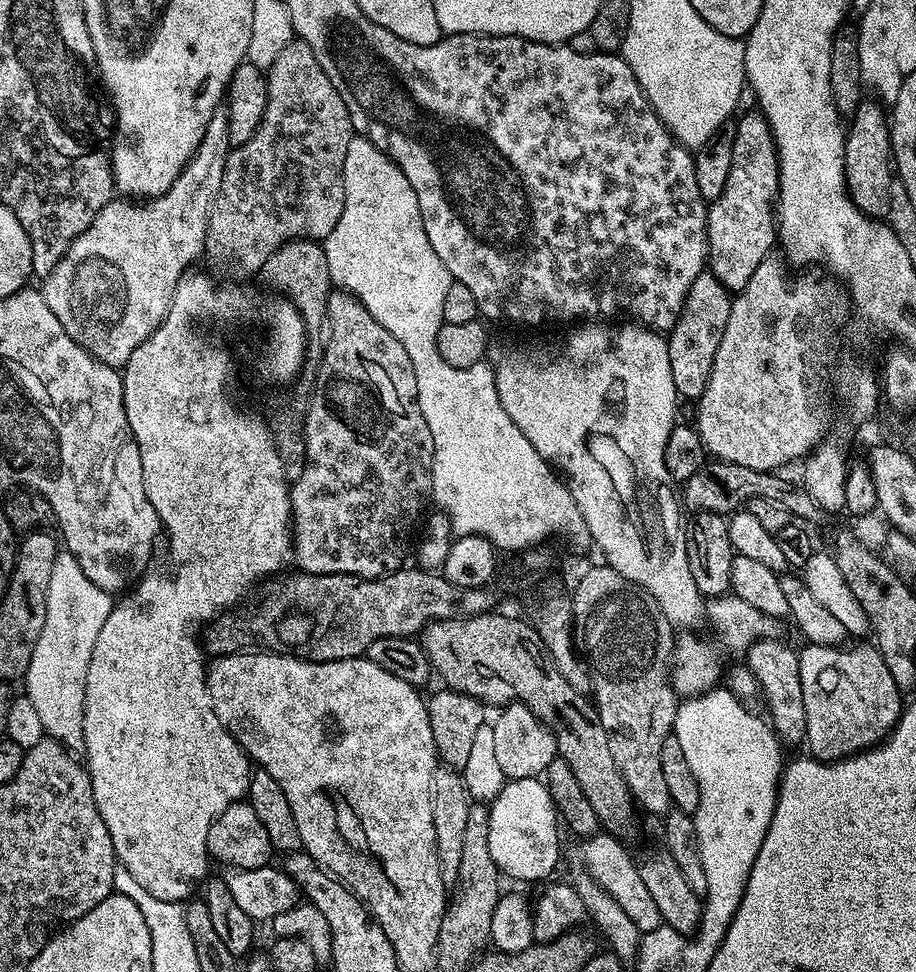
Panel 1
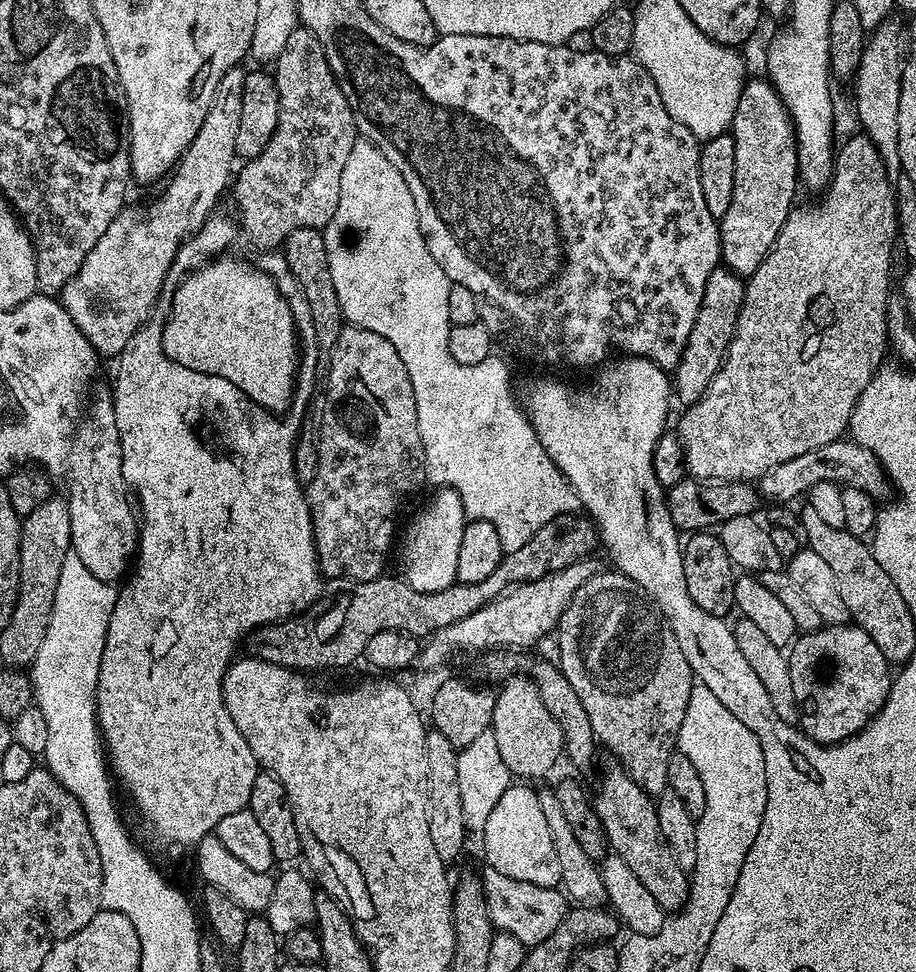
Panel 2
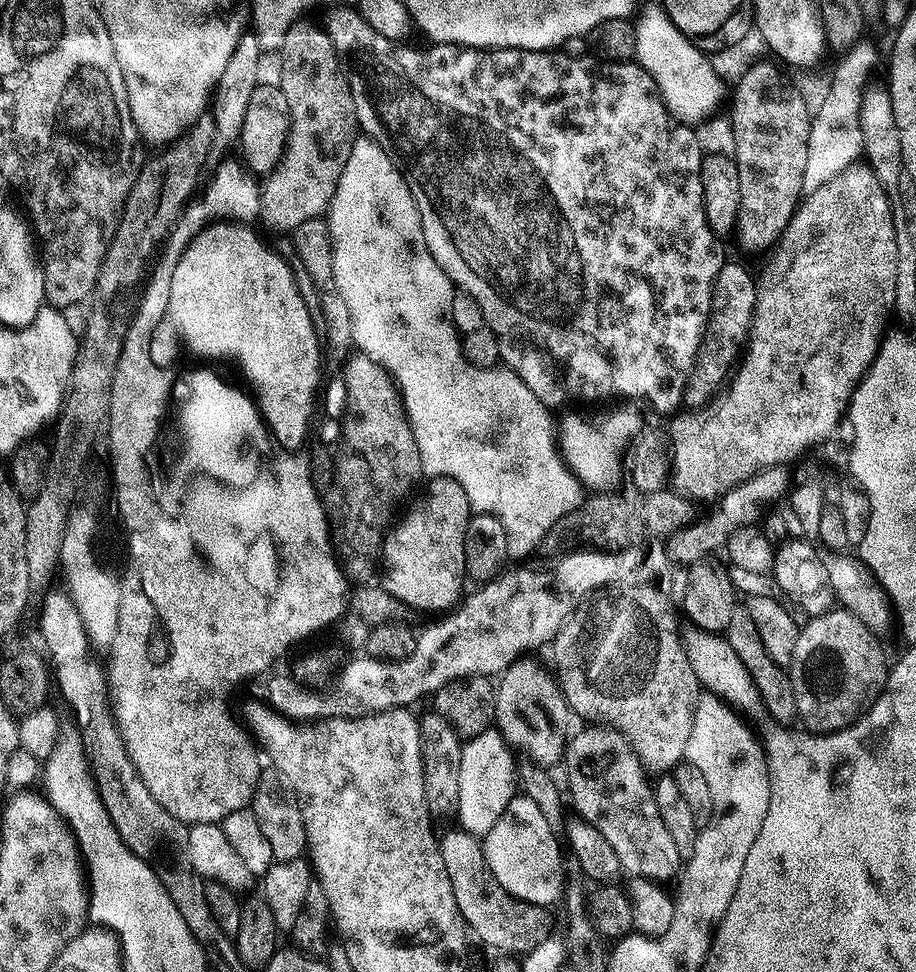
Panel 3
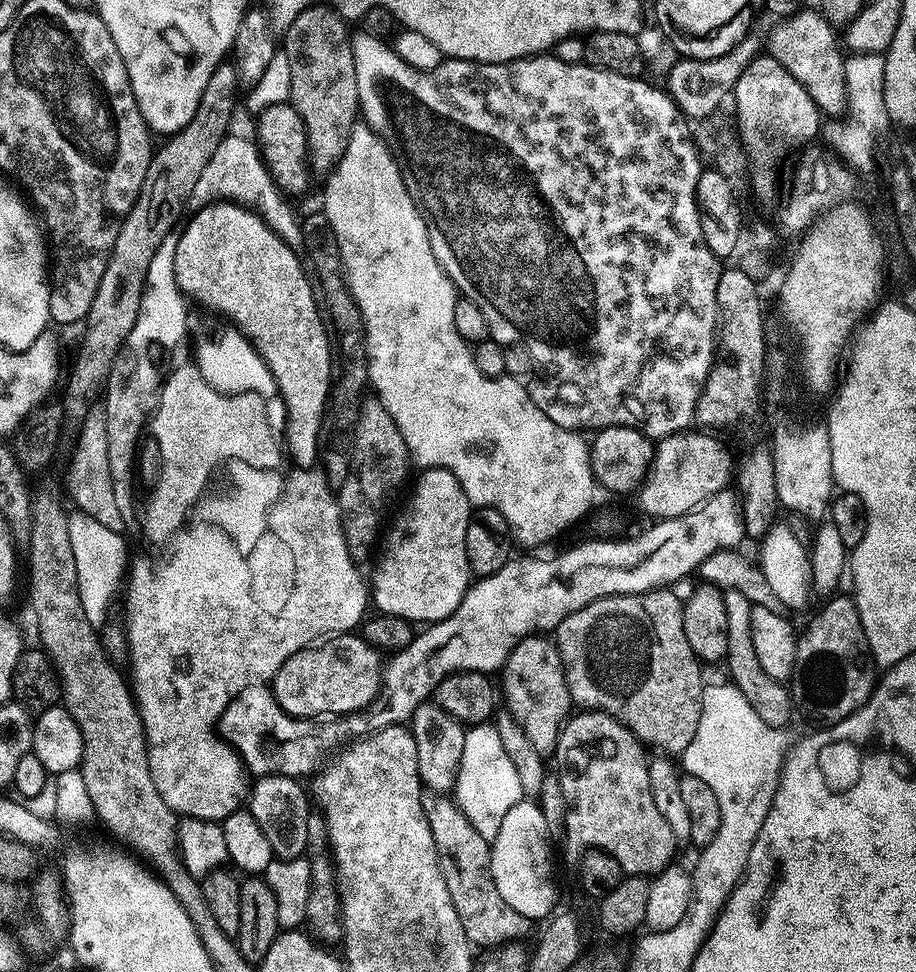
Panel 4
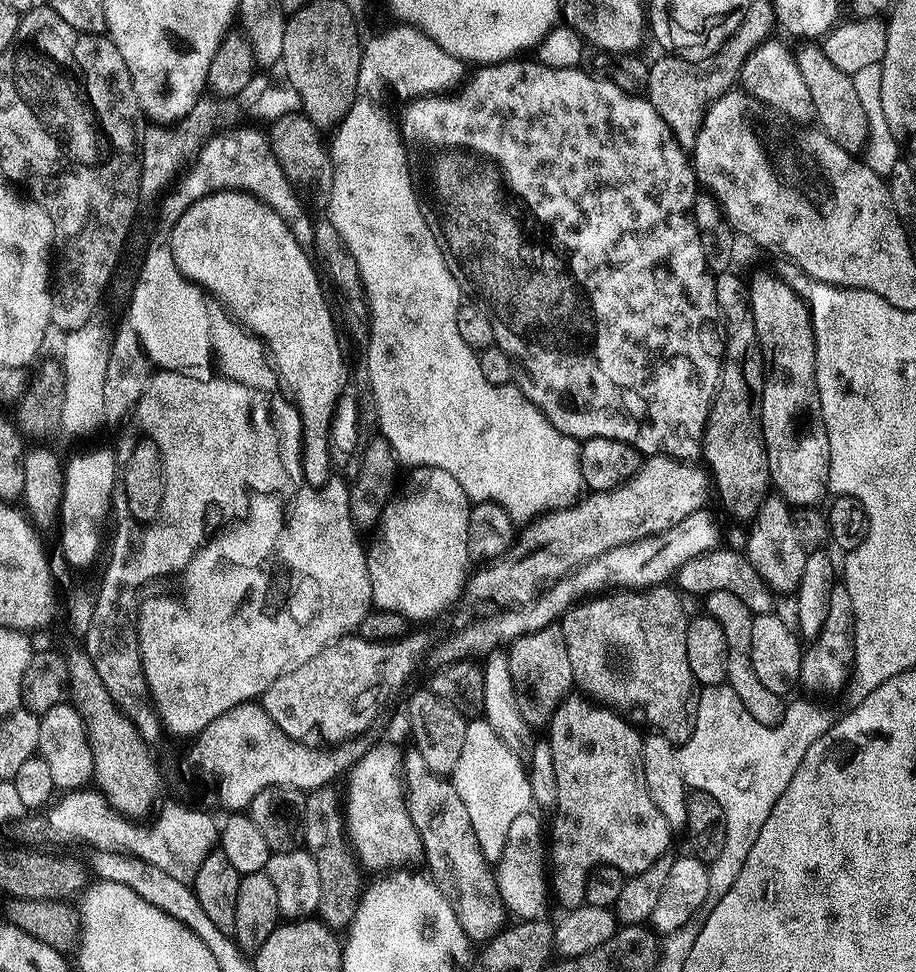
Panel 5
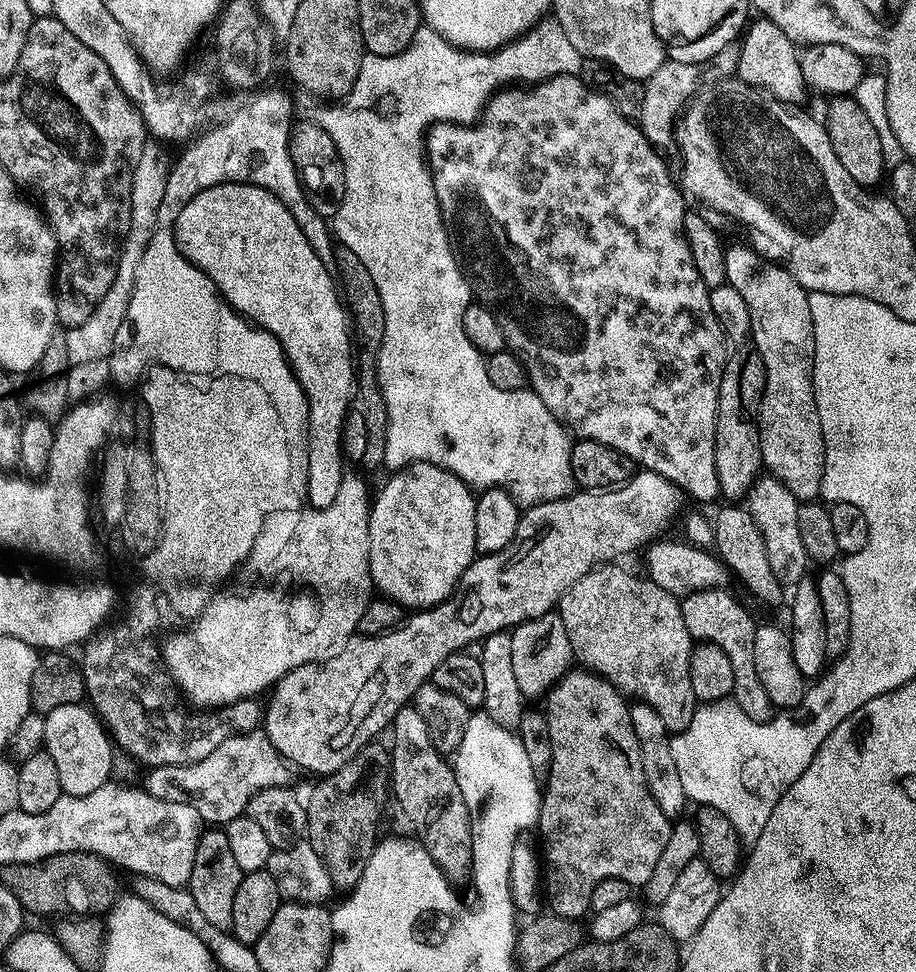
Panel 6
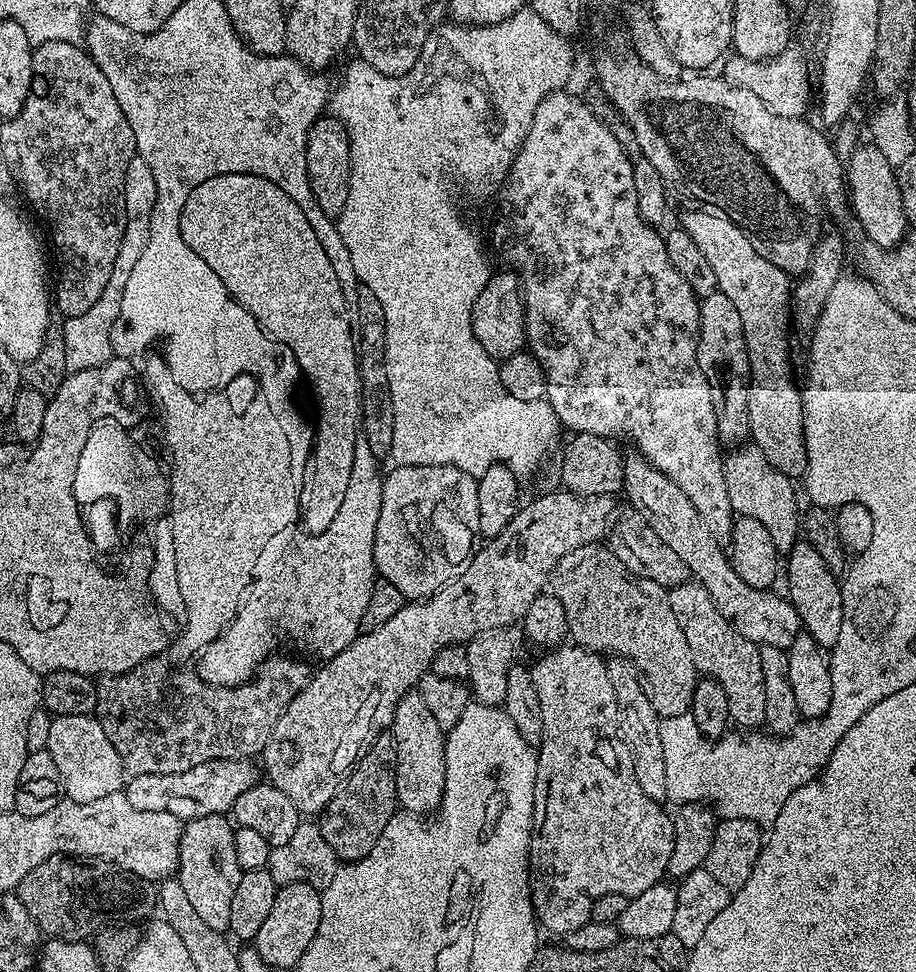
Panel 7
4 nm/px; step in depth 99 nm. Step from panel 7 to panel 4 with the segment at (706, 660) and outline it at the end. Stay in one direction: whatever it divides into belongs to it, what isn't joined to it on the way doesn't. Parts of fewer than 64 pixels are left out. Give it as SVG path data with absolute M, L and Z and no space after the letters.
M737 590L724 592L724 606L726 612L726 638L728 639L728 655L726 665L731 683L736 685L738 690L750 702L754 714L762 718L771 728L784 728L787 720L794 713L794 705L789 689L781 681L770 678L762 666L758 663L758 653L754 651L754 638L750 638L750 614L753 605L746 600L745 595L738 594Z

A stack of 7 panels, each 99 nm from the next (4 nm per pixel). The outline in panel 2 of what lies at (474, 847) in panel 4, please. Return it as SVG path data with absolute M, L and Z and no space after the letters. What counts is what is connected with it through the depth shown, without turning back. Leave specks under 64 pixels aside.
M490 866L485 867L482 879L493 929L510 933L526 946L546 942L569 914L570 901L559 887L547 888L534 886L534 882L518 882Z

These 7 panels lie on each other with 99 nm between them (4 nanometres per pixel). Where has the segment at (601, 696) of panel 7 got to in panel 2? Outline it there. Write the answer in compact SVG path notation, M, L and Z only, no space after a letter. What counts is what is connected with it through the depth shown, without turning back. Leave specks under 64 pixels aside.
M611 762L604 768L604 781L600 789L594 792L594 803L598 818L602 818L604 833L608 835L611 851L622 859L638 874L638 882L654 894L654 902L662 906L665 913L675 914L688 903L690 887L689 873L678 866L670 846L658 826L658 814L653 797L645 794L642 786L628 777L619 763Z

